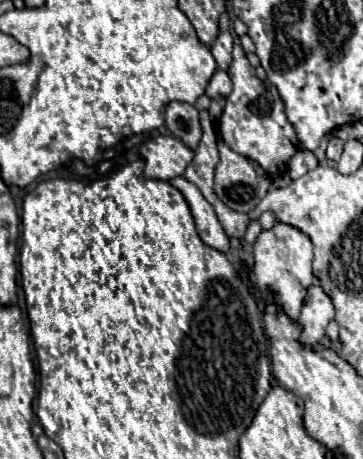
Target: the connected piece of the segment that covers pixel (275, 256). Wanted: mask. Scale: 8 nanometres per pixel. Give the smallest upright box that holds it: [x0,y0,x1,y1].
[254,221,314,319]

